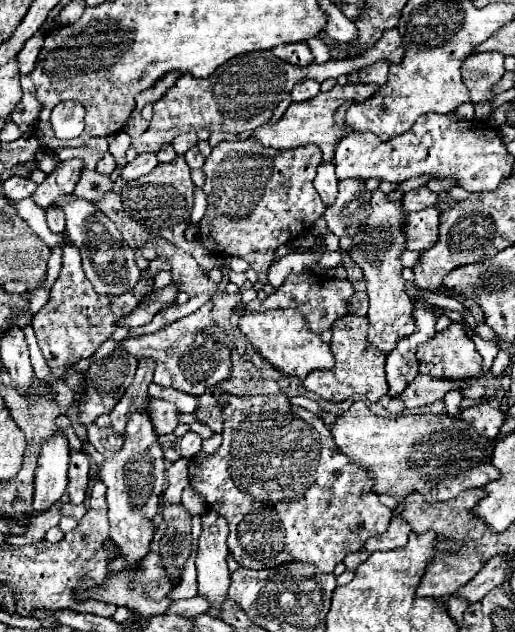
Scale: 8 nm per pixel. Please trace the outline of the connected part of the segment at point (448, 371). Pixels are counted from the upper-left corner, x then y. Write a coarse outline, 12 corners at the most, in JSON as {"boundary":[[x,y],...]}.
{"boundary":[[462,323],[420,345],[420,373],[476,377],[482,357]]}

